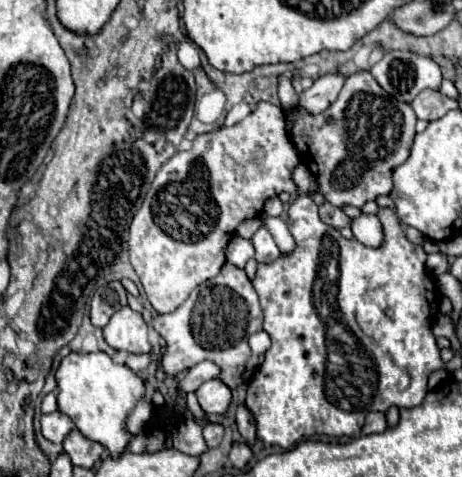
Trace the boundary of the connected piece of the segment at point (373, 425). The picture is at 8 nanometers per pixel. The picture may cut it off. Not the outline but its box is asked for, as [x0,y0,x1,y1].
[362,412,386,434]

